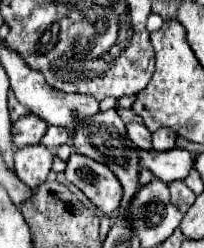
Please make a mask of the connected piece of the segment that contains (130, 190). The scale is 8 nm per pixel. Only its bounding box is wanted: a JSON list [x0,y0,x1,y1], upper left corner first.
[72,109,140,213]

